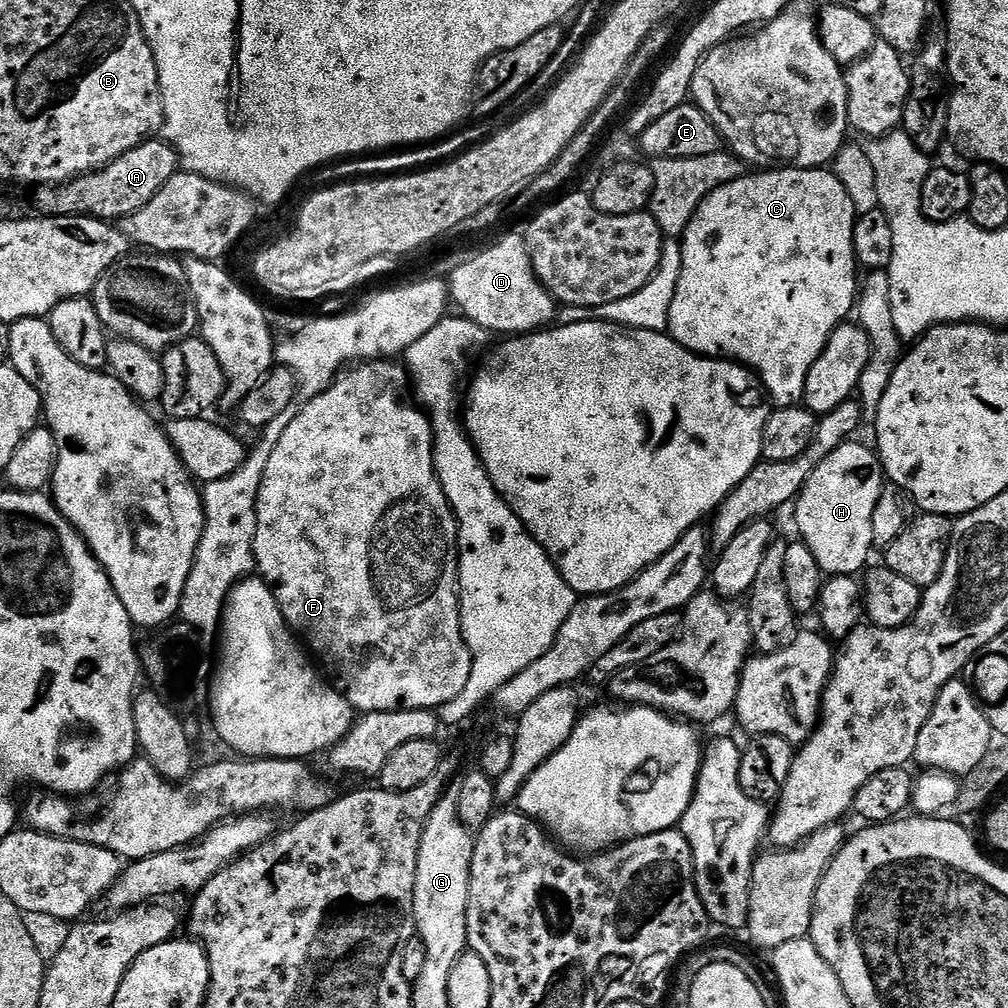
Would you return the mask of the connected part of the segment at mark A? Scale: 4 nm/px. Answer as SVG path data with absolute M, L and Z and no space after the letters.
M163 138L145 140L134 150L122 154L98 172L76 176L65 184L40 186L35 189L36 204L46 216L93 216L95 220L119 222L124 217L142 210L180 168L180 158L172 145Z

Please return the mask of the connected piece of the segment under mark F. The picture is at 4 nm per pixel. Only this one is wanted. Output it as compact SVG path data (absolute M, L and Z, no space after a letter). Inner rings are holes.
M392 358L366 360L341 371L327 390L318 394L318 398L307 401L301 407L304 409L292 416L290 426L286 426L286 434L278 438L278 446L274 446L270 462L266 462L266 474L256 503L254 554L259 579L272 588L289 628L307 645L311 655L324 663L323 671L330 677L331 683L360 714L423 708L438 710L450 702L450 698L458 698L458 694L466 690L472 669L472 655L464 641L460 621L458 522L434 466L432 421L423 407L404 397L404 384L406 388L408 383L407 368Z

